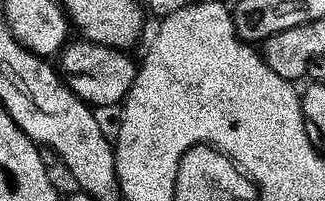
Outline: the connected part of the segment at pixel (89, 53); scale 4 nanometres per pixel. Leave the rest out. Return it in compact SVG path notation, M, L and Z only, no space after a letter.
M89 39L77 40L71 40L56 61L56 68L66 86L95 110L103 111L102 109L110 109L113 105L121 106L136 83L139 62L133 61L129 57L131 54L121 49L96 45Z

